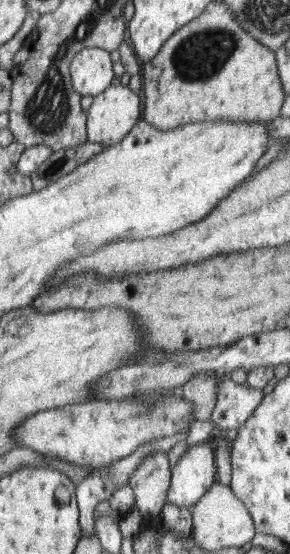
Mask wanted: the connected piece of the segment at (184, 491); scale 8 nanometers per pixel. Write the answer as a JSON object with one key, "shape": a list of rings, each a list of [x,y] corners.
{"shape":[[[212,440],[193,444],[171,469],[167,501],[179,507],[195,503],[213,486],[216,464]]]}

